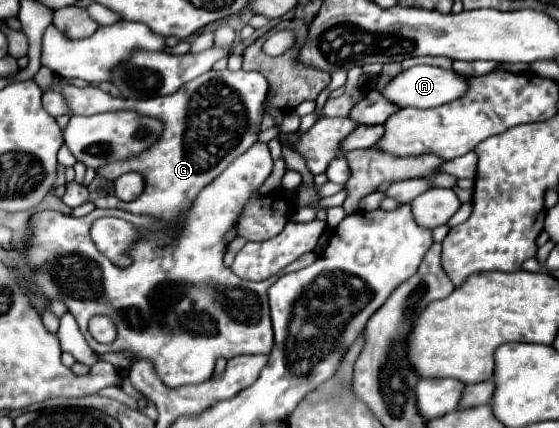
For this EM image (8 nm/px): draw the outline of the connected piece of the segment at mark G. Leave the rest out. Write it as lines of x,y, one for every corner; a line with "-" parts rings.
209,70
203,76
187,82
175,94
167,98
149,98
149,100
125,100
115,98
97,86
77,88
77,86
51,86
51,90
61,92
73,114
89,116
99,112
115,110
135,110
139,114
155,116
165,124
163,136
155,146
141,152
137,158
125,162
113,162
97,172
103,178
117,178
125,172
141,172
145,176
145,190
133,202
121,202
115,196
100,197
95,200
95,208
121,208
133,214
151,214
175,222
183,218
183,212
193,202
193,198
213,182
237,156
257,142
261,118
263,118
263,100
267,94
267,80
259,72
215,72

